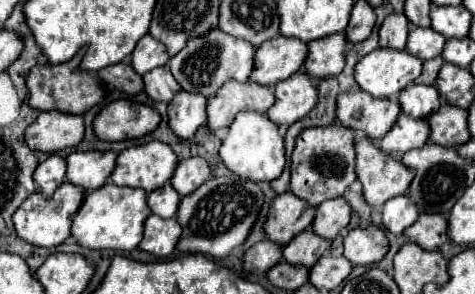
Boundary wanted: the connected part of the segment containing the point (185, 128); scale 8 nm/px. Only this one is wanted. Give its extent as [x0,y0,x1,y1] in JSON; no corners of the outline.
[168,91,206,139]

